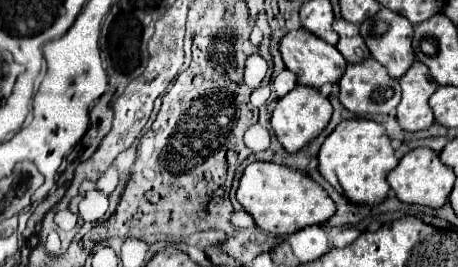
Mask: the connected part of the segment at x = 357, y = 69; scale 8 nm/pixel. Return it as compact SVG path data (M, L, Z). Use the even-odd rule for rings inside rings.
M374 58L358 64L348 64L344 76L340 78L340 102L354 114L394 114L400 102L400 84L390 78L386 68Z

